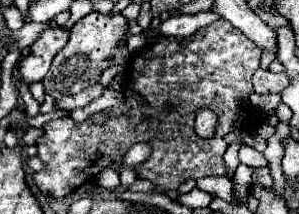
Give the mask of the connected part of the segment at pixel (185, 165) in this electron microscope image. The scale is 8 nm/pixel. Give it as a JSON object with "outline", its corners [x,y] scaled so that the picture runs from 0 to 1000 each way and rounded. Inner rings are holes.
{"outline":[[[722,93],[716,112],[696,112],[669,140],[656,140],[629,178],[575,178],[575,168],[528,168],[502,206],[488,206],[475,234],[441,243],[421,299],[421,355],[415,355],[415,477],[361,505],[361,551],[348,579],[308,570],[308,551],[281,561],[274,579],[254,579],[234,542],[174,561],[140,589],[147,626],[120,654],[127,682],[127,738],[147,757],[147,785],[114,813],[114,860],[140,907],[161,907],[174,925],[214,925],[241,907],[254,879],[268,879],[288,850],[314,850],[328,804],[348,785],[375,785],[388,804],[408,794],[415,766],[415,720],[428,692],[441,692],[462,664],[488,664],[508,692],[508,720],[488,757],[462,766],[448,785],[462,832],[502,841],[515,860],[515,897],[555,907],[569,888],[595,888],[602,860],[629,832],[676,832],[676,822],[756,822],[776,841],[776,822],[756,794],[749,766],[749,710],[763,673],[749,664],[749,636],[776,617],[789,589],[809,505],[803,467],[829,458],[849,430],[843,402],[843,346],[863,327],[870,299],[870,234],[849,215],[836,178],[823,178],[796,131],[783,131],[756,93]],[[428,430],[455,430],[475,449],[475,477],[428,449]],[[548,486],[575,486],[569,514],[548,514]],[[669,505],[709,505],[736,579],[722,598],[722,636],[709,654],[676,654],[649,617],[649,542]]]}

